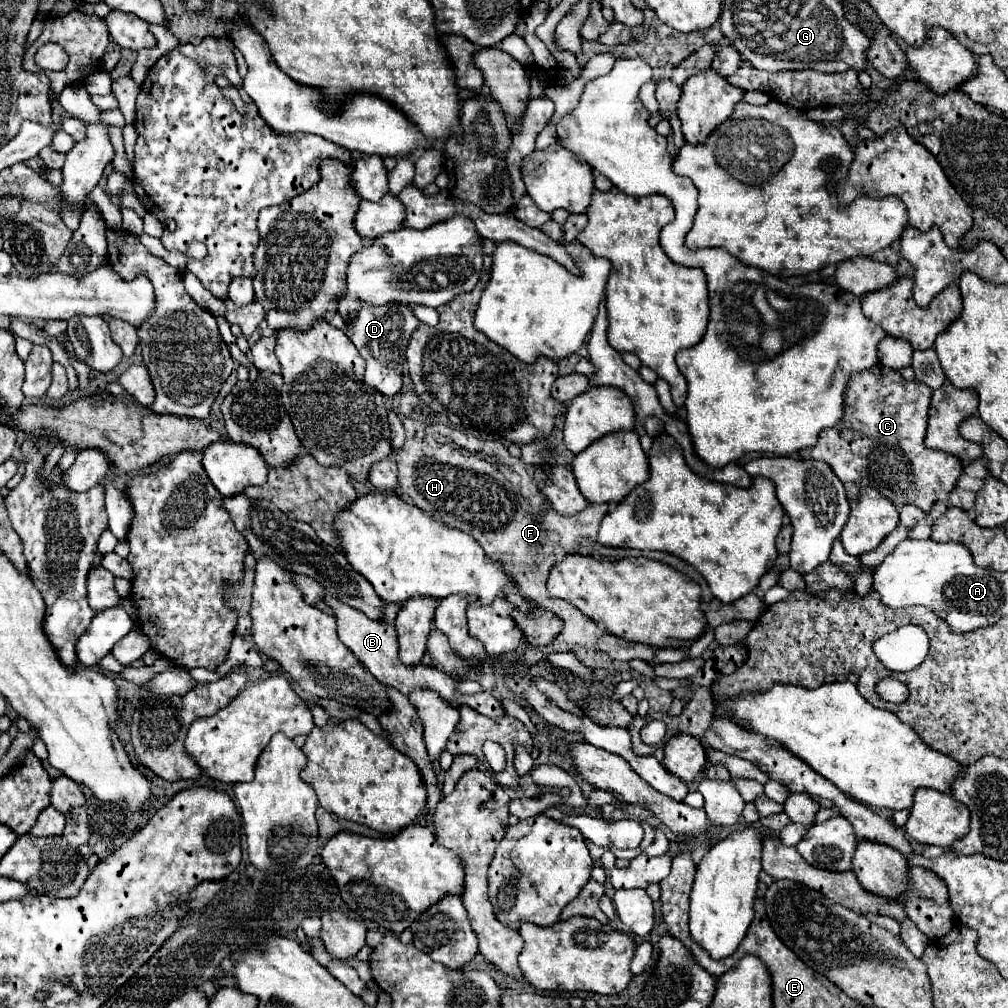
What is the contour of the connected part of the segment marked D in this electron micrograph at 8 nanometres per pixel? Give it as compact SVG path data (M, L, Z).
M361 303L361 309L357 311L357 317L343 327L345 335L353 341L353 345L359 349L359 355L365 359L365 383L381 391L383 395L393 397L401 391L403 383L403 363L405 363L405 349L407 343L417 331L421 321L415 317L411 305L403 303L387 303L387 305L369 305Z

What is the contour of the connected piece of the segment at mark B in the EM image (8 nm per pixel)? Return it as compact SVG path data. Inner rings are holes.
M327 593L327 605L335 611L335 619L337 619L337 633L339 633L339 639L351 649L351 653L365 665L365 669L377 679L381 681L383 685L389 685L389 687L395 687L399 689L401 693L409 695L411 691L417 691L417 689L431 689L435 693L441 695L441 699L445 699L447 703L455 705L455 707L461 707L461 705L469 705L473 707L475 711L487 715L487 717L503 717L507 715L501 701L495 699L491 693L475 693L475 695L463 695L457 691L457 679L435 669L435 667L429 667L429 665L415 665L415 667L407 667L399 661L397 657L397 651L399 651L399 645L397 645L397 639L395 639L395 627L393 625L387 625L383 621L375 621L375 619L369 619L365 613L361 611L355 611L353 607L347 607L345 603L339 603L339 599L331 597Z

